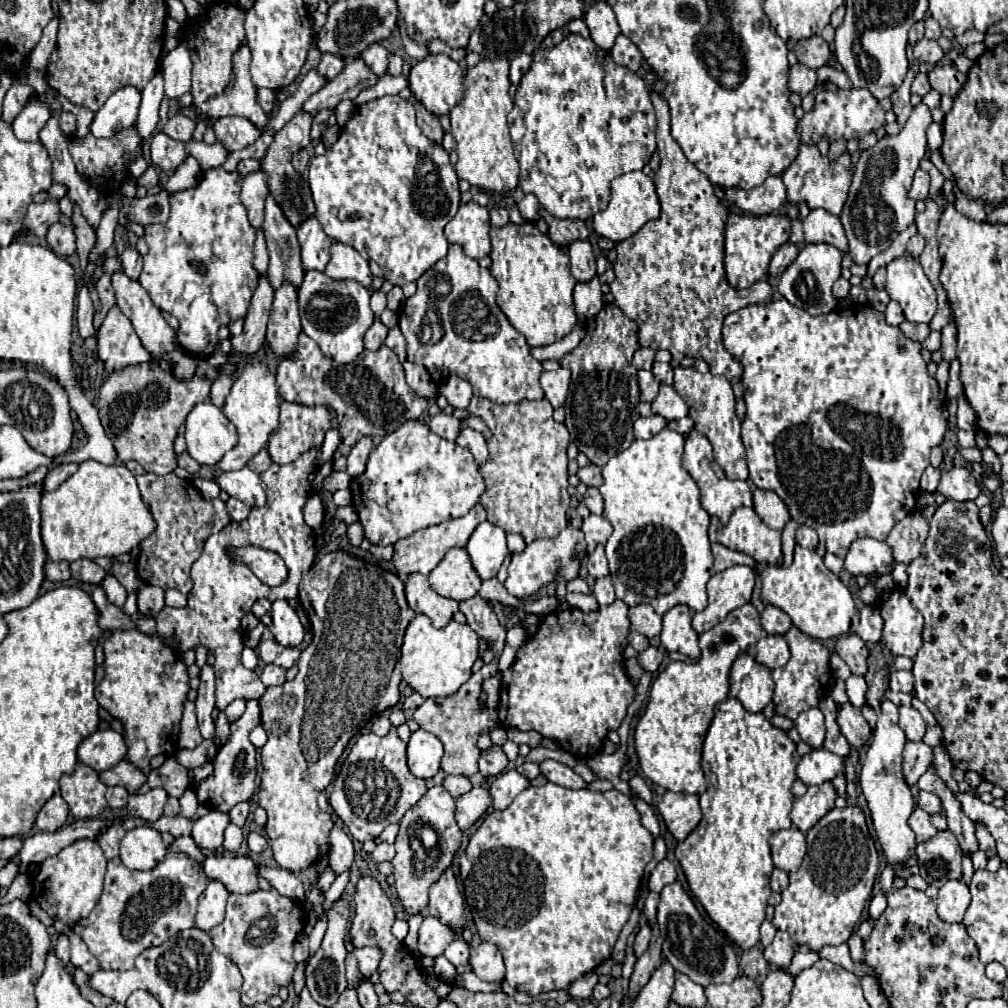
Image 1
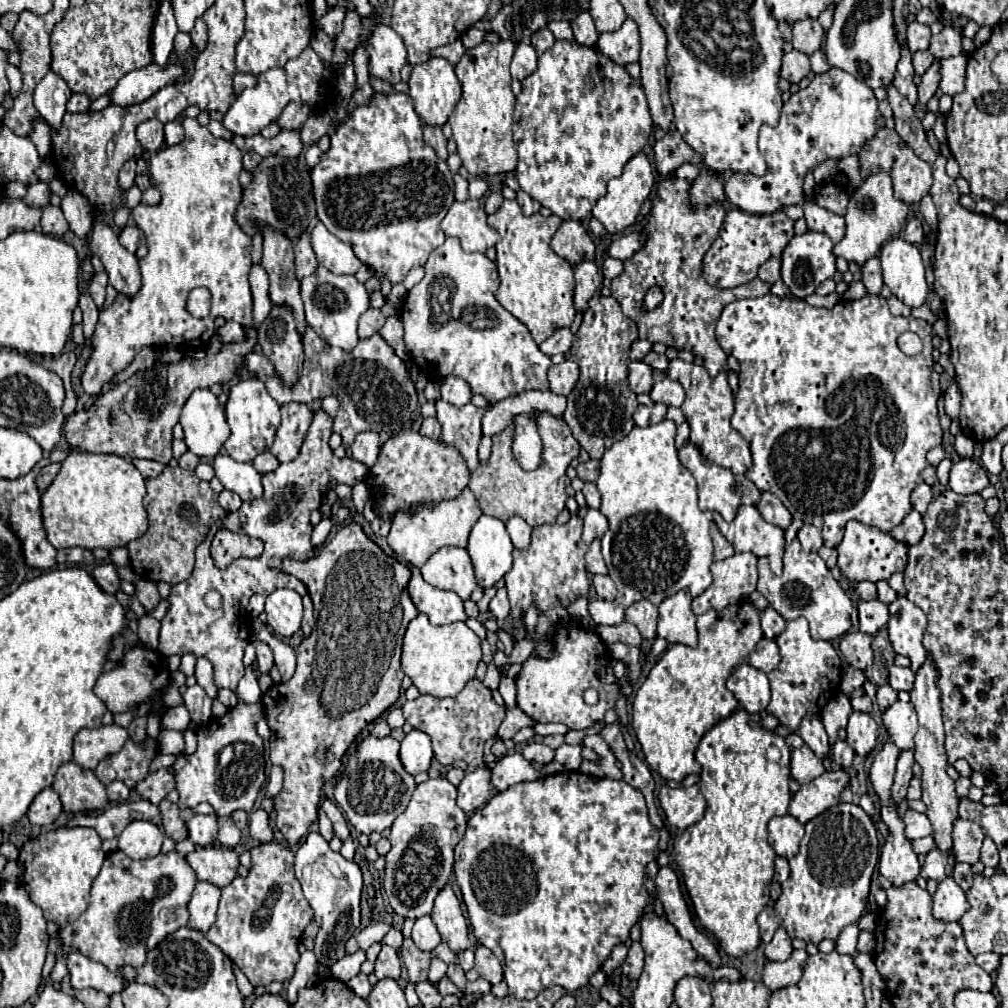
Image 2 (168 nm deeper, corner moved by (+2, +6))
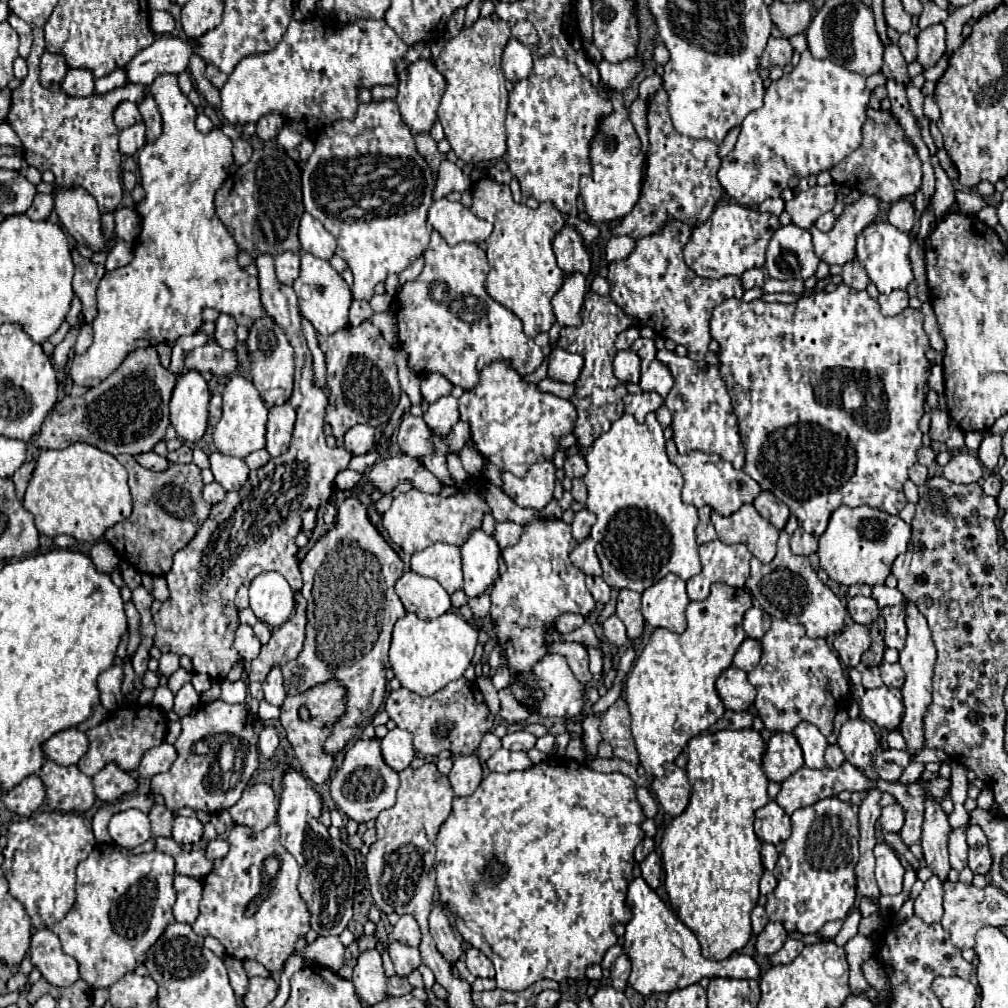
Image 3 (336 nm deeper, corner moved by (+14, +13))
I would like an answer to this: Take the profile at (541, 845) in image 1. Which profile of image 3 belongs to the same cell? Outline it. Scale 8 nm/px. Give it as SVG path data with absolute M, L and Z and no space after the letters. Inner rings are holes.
M551 756L545 762L535 764L525 772L509 772L509 774L491 772L471 796L453 800L453 812L441 826L435 840L435 848L437 848L435 870L437 870L439 898L453 912L455 926L459 934L465 938L465 942L481 950L493 962L495 972L497 972L495 976L497 988L519 992L543 978L551 978L555 982L561 982L567 978L581 980L585 978L587 966L601 964L601 958L607 952L607 948L617 942L615 924L627 924L631 920L631 910L627 906L627 888L633 882L633 862L635 862L633 850L645 838L645 832L641 828L643 820L645 820L643 810L635 798L635 784L629 776L619 774L619 772L601 774L565 756L559 756L559 758Z

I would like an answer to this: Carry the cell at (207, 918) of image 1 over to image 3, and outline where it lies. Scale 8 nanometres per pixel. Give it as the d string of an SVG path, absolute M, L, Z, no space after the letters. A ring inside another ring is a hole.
M175 876L177 902L173 906L173 916L177 922L193 924L199 914L199 900L203 892L203 884L193 880L191 876Z

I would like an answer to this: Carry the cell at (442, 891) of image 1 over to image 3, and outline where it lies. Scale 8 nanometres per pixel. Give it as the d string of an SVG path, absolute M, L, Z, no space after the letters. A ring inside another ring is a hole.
M435 902L433 908L431 908L429 930L431 930L431 936L433 936L435 944L437 944L437 950L443 954L443 958L447 962L457 962L459 956L463 954L461 942L457 940L453 928L451 928L451 922L445 916L445 912L443 912L443 908L441 908L439 902Z

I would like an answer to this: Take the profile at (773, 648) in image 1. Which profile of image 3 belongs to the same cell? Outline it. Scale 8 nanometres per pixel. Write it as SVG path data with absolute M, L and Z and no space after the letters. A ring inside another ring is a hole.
M745 638L743 644L739 646L735 658L733 658L733 664L745 672L751 672L759 660L761 660L761 642L759 640L753 640L753 638Z

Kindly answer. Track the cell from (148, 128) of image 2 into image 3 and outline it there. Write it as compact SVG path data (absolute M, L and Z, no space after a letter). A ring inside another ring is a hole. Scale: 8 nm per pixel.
M123 102L123 104L119 104L117 110L115 110L115 126L117 126L119 130L129 128L129 126L141 122L141 120L143 120L143 118L141 118L141 114L139 114L139 108L137 108L137 104L133 104L133 102Z

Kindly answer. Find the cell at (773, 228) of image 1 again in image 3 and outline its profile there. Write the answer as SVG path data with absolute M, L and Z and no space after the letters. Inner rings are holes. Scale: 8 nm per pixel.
M735 202L729 204L721 204L713 210L713 214L699 224L697 228L693 228L693 234L689 238L689 244L685 246L683 254L685 254L685 264L701 278L723 278L727 274L735 274L741 276L745 270L753 268L753 266L763 266L765 264L765 248L773 236L773 232L779 228L779 218L771 212L759 212L755 208L747 208Z

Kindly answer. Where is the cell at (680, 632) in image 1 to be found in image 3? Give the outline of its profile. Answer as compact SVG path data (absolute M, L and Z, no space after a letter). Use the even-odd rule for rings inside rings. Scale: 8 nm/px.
M669 574L643 592L643 616L653 628L667 628L675 634L683 634L687 628L685 608L689 604L685 582Z

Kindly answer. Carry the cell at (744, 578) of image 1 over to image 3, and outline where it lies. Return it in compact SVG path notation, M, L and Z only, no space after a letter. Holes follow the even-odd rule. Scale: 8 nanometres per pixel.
M713 540L713 544L699 546L699 558L703 570L687 580L689 600L705 600L709 586L715 582L741 588L749 576L751 552L745 544L723 544Z

